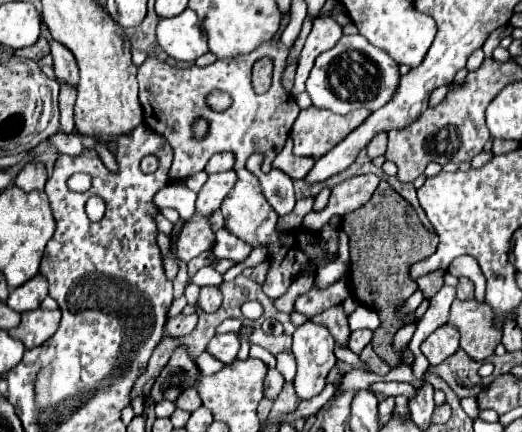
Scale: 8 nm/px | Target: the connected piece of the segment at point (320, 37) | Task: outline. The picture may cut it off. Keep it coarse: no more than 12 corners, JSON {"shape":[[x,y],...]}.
{"shape":[[330,16],[314,18],[298,58],[292,96],[304,92],[304,82],[318,54],[330,50],[342,28]]}

